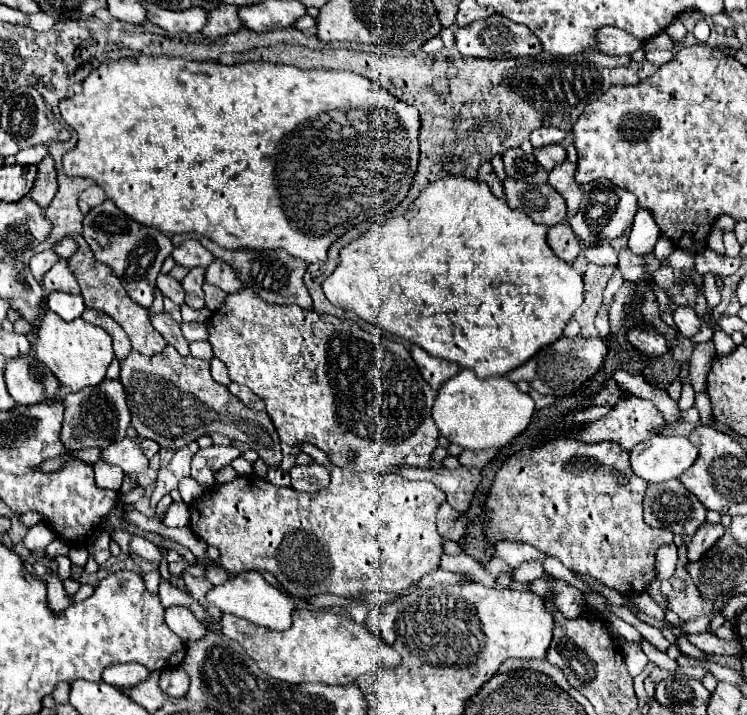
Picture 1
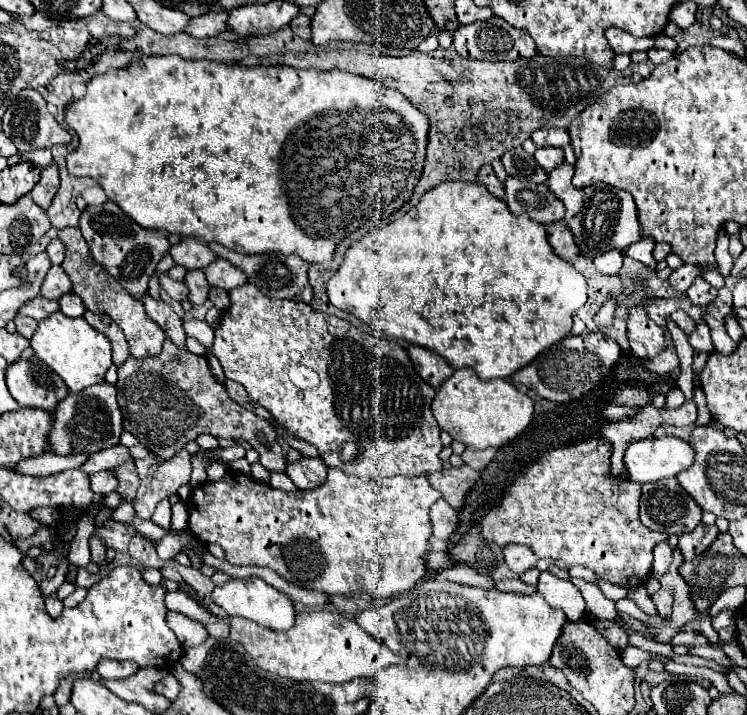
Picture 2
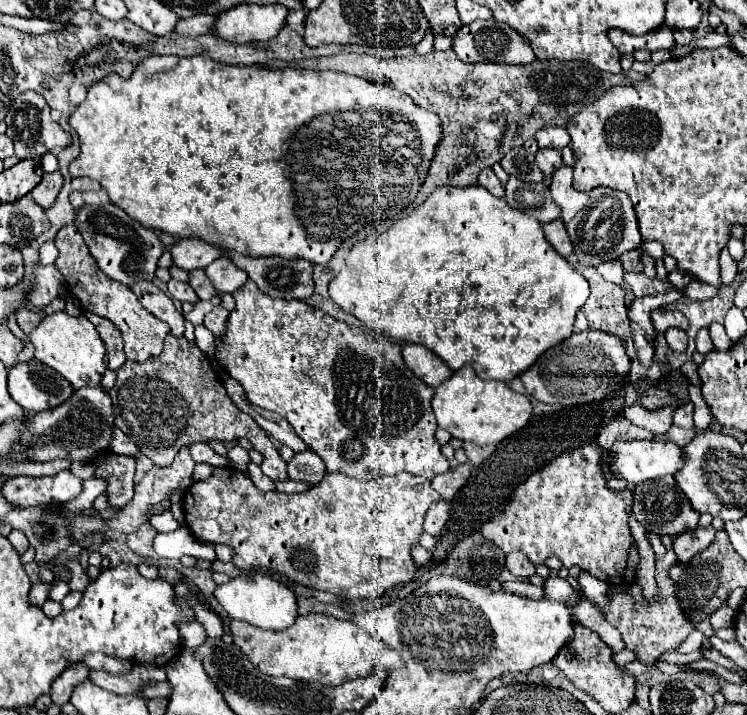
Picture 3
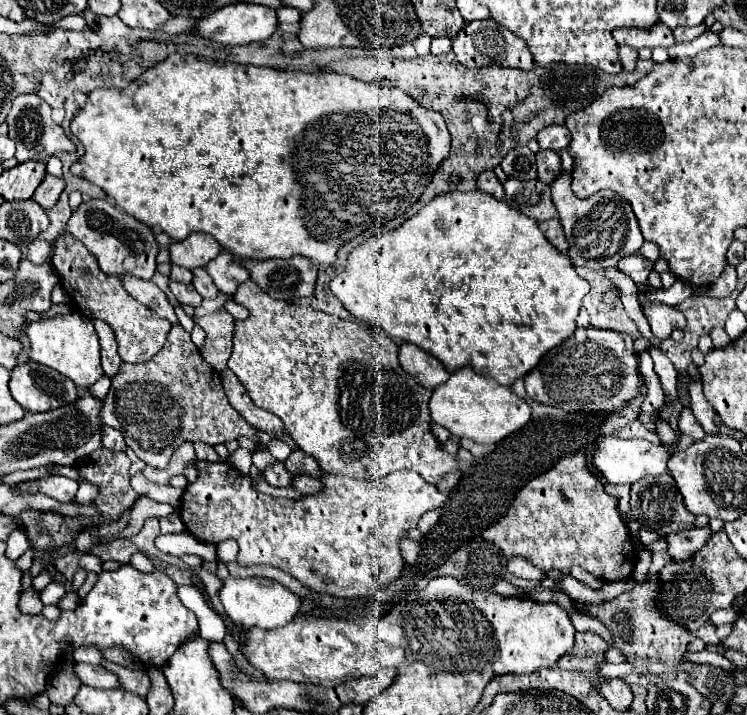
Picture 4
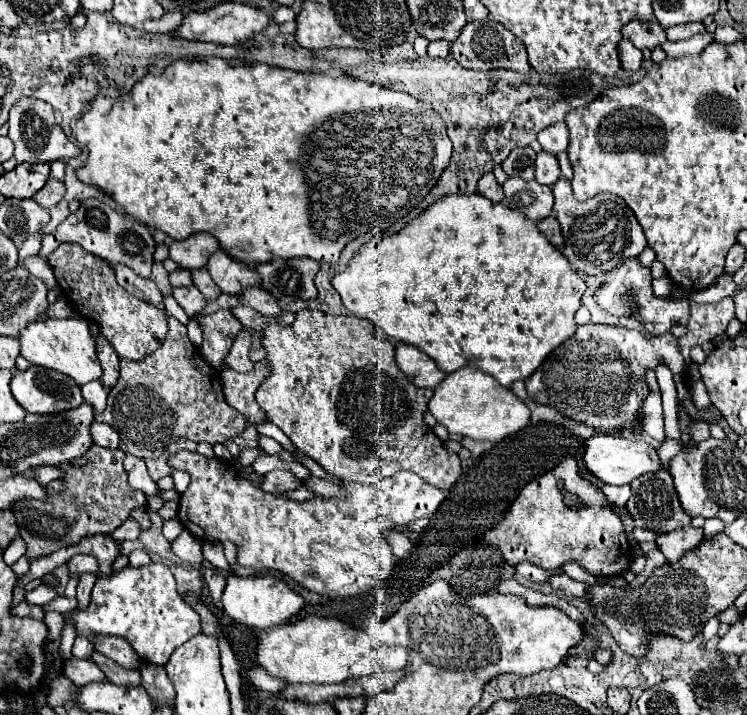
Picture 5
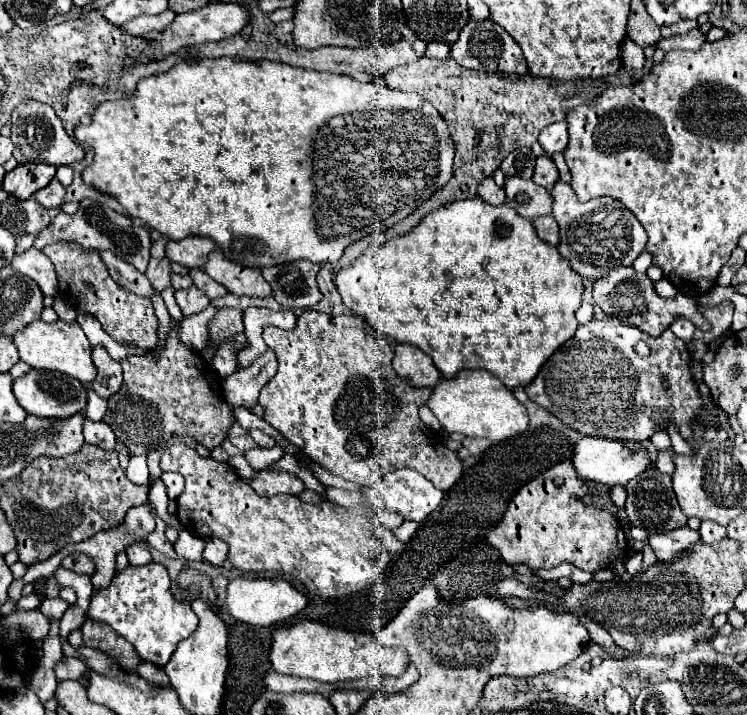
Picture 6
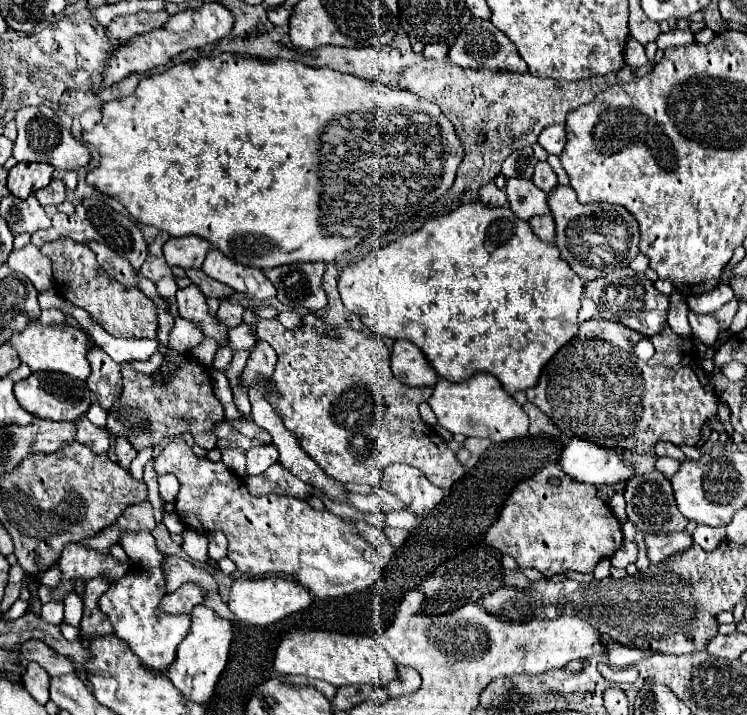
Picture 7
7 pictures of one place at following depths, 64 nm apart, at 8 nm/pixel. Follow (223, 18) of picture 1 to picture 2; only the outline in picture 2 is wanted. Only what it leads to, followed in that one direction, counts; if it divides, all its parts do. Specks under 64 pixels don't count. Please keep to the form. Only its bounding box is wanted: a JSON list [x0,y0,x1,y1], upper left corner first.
[188,10,228,38]

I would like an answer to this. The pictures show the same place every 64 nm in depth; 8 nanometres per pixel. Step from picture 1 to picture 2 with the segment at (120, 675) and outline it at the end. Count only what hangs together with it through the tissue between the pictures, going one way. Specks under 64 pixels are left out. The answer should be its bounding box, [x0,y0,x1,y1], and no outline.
[96,660,140,680]

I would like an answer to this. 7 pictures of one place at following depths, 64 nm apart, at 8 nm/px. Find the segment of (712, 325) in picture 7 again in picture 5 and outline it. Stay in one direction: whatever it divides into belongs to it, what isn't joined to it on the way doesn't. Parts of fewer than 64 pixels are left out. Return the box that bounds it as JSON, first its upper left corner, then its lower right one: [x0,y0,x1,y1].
[596,256,690,336]

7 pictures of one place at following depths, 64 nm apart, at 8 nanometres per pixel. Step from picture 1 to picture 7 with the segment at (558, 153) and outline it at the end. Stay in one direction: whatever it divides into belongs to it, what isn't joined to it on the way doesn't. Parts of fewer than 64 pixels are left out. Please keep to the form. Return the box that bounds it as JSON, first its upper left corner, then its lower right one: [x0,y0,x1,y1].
[532,162,558,192]

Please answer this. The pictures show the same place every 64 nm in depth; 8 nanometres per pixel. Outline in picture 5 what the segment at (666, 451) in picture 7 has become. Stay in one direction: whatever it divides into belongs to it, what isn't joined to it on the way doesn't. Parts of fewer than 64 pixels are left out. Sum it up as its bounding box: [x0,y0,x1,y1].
[640,370,664,440]

